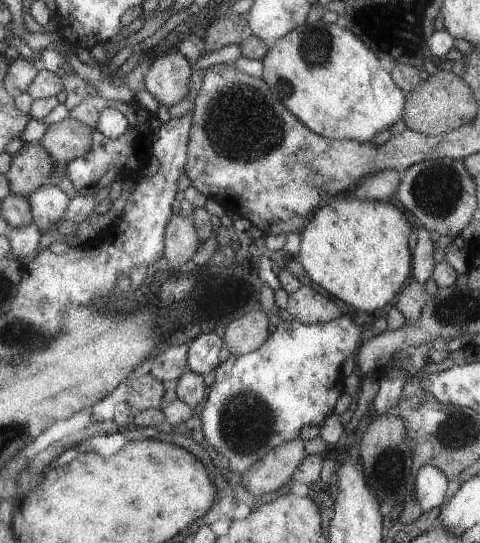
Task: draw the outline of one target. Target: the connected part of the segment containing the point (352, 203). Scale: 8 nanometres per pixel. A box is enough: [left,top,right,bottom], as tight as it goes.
[296,195,412,315]

